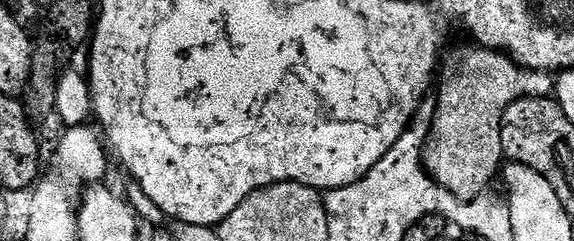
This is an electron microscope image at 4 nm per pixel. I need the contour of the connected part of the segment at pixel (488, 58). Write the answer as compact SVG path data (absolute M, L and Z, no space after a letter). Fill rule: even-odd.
M471 45L456 47L445 54L438 71L440 92L434 96L436 112L428 139L424 142L422 162L434 182L446 189L454 198L471 201L480 198L489 190L492 178L499 176L505 162L502 149L502 117L510 105L519 99L546 99L553 94L554 79L549 72L531 71L529 67L519 67L502 51L492 51L488 47Z

